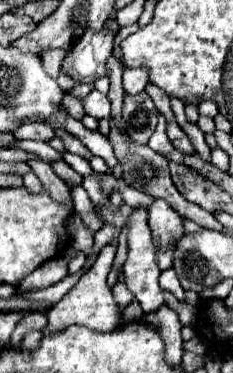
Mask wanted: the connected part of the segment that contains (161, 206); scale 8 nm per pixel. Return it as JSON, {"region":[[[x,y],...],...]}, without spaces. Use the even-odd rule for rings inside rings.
{"region":[[[155,199],[153,205],[149,205],[149,227],[159,269],[169,269],[173,265],[175,241],[183,235],[181,217],[163,199]]]}

